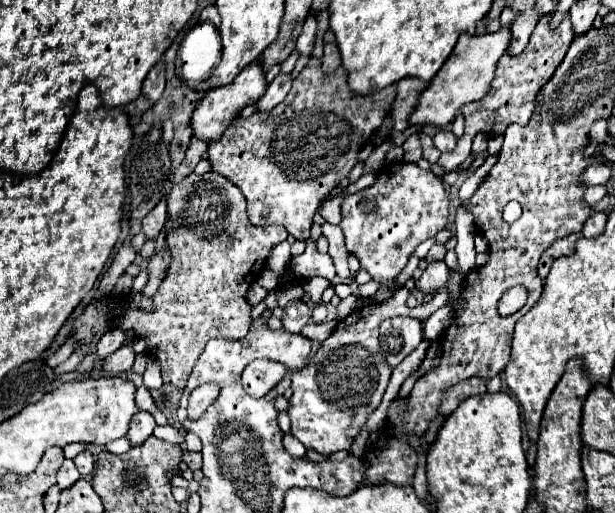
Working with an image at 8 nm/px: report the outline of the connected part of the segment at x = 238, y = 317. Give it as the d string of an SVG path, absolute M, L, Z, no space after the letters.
M208 172L204 176L190 174L182 182L172 186L172 192L168 196L168 222L166 226L172 226L168 230L166 242L170 244L170 252L174 256L164 282L160 284L158 292L152 296L156 310L146 314L142 310L130 310L122 316L118 322L122 330L134 330L142 340L146 340L148 350L162 360L162 378L166 384L172 384L180 390L186 388L190 370L194 368L194 362L200 358L206 342L210 338L232 338L240 340L248 334L252 318L250 310L252 306L246 300L246 292L250 284L254 282L254 276L258 278L270 250L286 240L286 230L282 226L250 226L250 220L246 216L246 200L244 194L226 178L220 174Z

